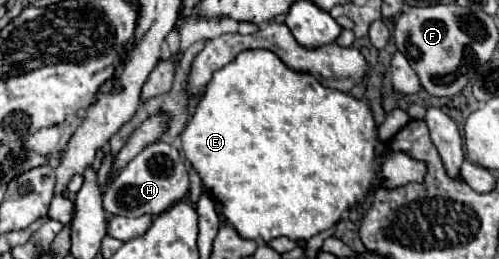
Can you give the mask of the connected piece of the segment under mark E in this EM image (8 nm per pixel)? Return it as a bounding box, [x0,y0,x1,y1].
[180,49,426,241]

